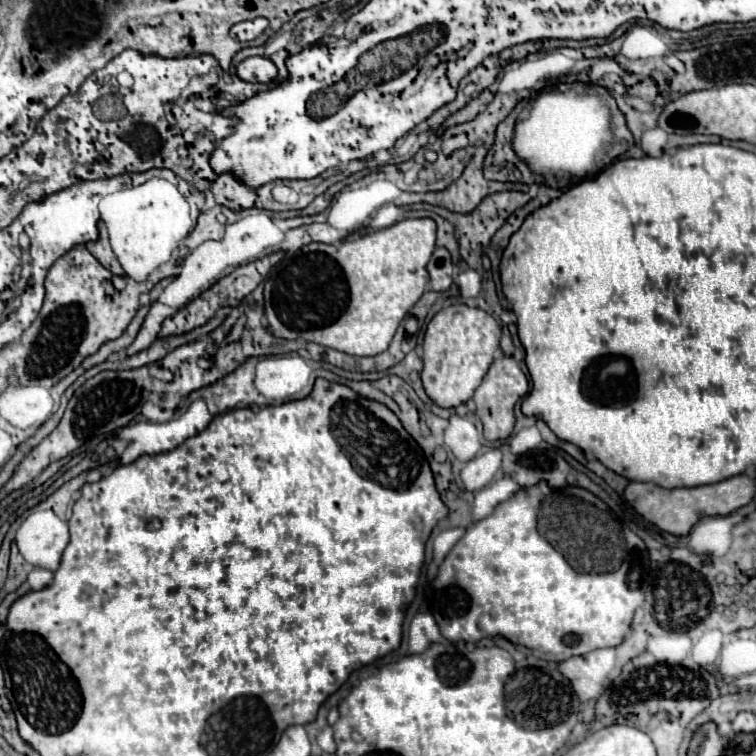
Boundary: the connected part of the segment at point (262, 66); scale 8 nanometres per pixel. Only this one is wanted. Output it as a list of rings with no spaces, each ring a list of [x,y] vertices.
[[[247,57],[235,67],[235,73],[239,79],[249,83],[269,83],[275,79],[277,69],[267,57]]]

